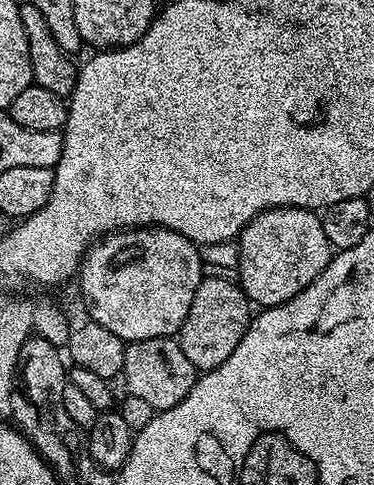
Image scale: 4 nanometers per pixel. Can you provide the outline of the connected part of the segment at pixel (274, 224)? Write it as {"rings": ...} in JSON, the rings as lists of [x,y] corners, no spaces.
{"rings":[[[266,209],[242,228],[236,242],[239,249],[237,280],[246,292],[246,298],[258,307],[282,305],[300,295],[300,291],[304,291],[304,287],[308,287],[308,283],[312,283],[312,279],[316,279],[324,267],[328,267],[332,256],[332,246],[328,243],[328,235],[324,235],[322,218],[309,209]]]}

